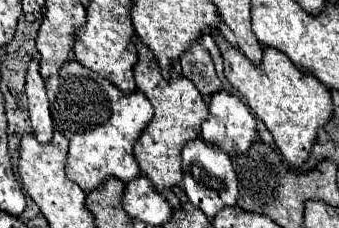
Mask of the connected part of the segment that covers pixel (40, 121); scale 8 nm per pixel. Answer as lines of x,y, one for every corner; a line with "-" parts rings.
32,61
28,65
28,75
26,75
26,95
28,95
28,111
30,111
30,121
34,129
34,137
40,143
50,143
54,135
54,125
50,119
50,109
48,109
48,97
44,89
44,79
40,75
40,63

